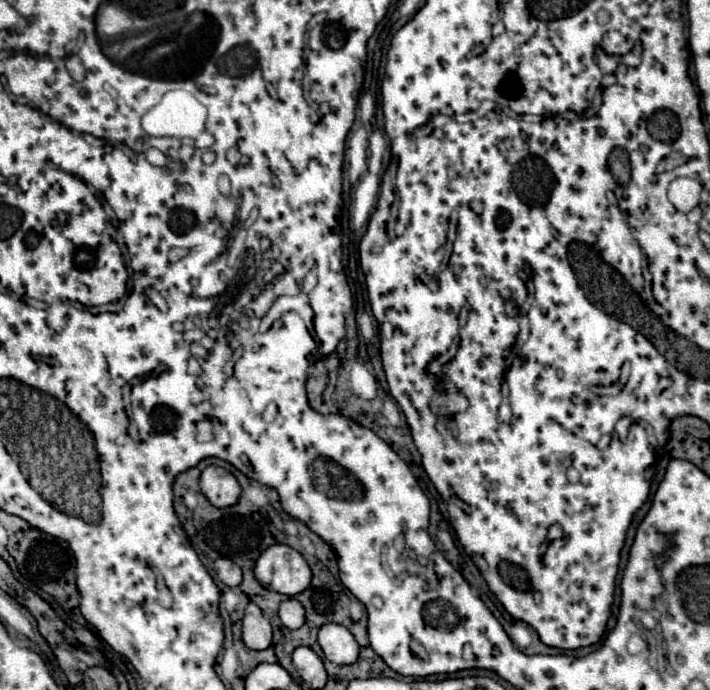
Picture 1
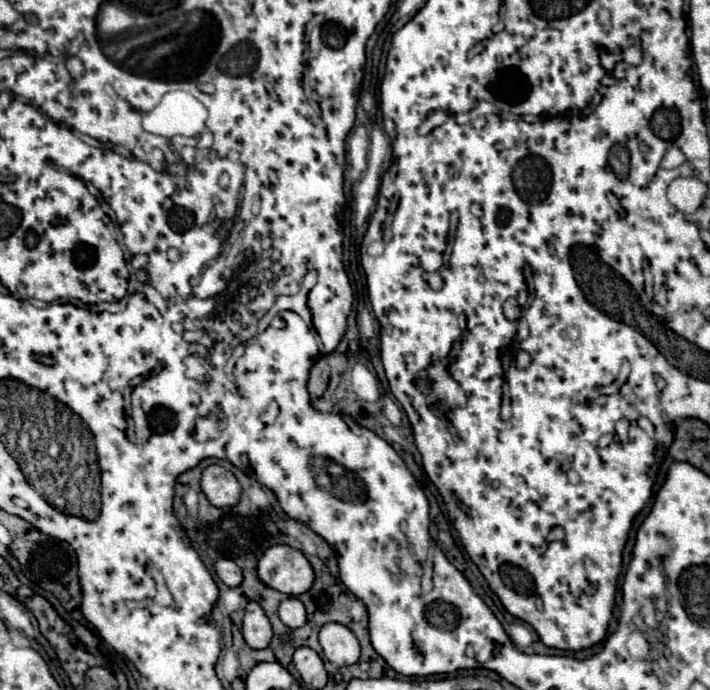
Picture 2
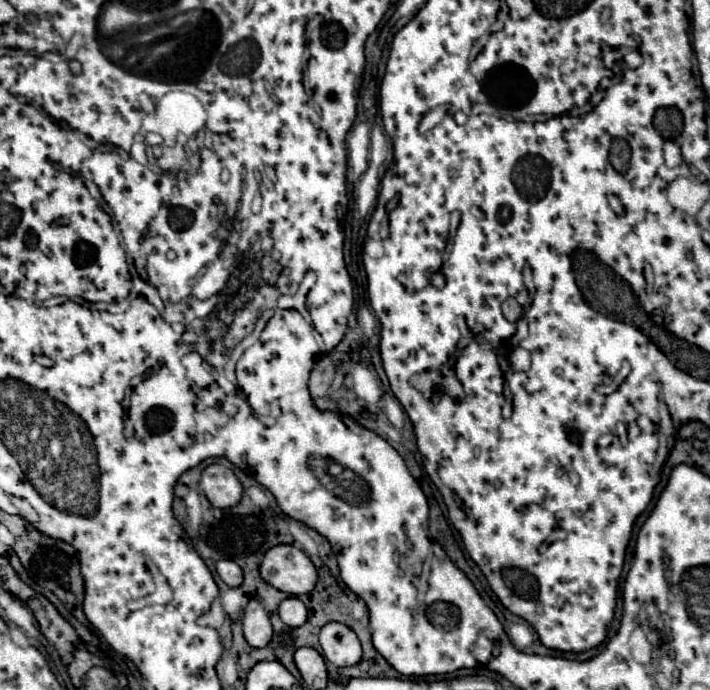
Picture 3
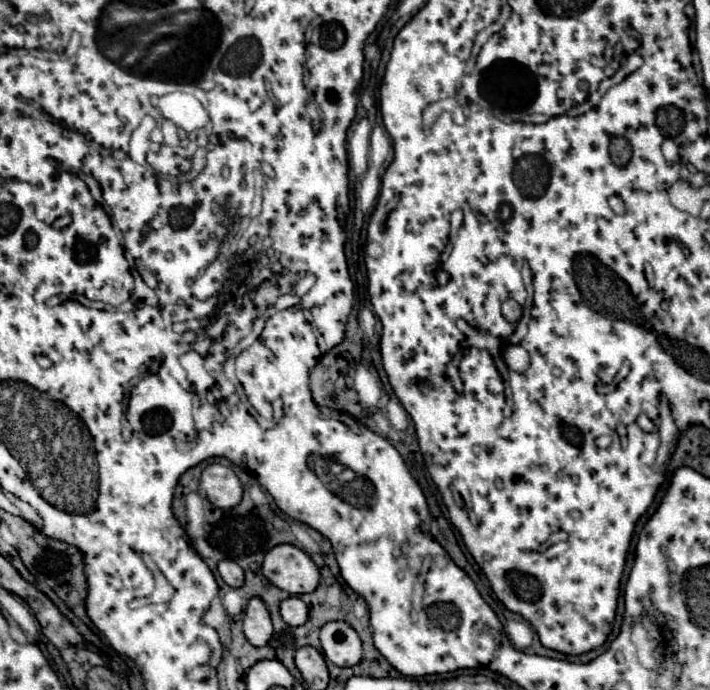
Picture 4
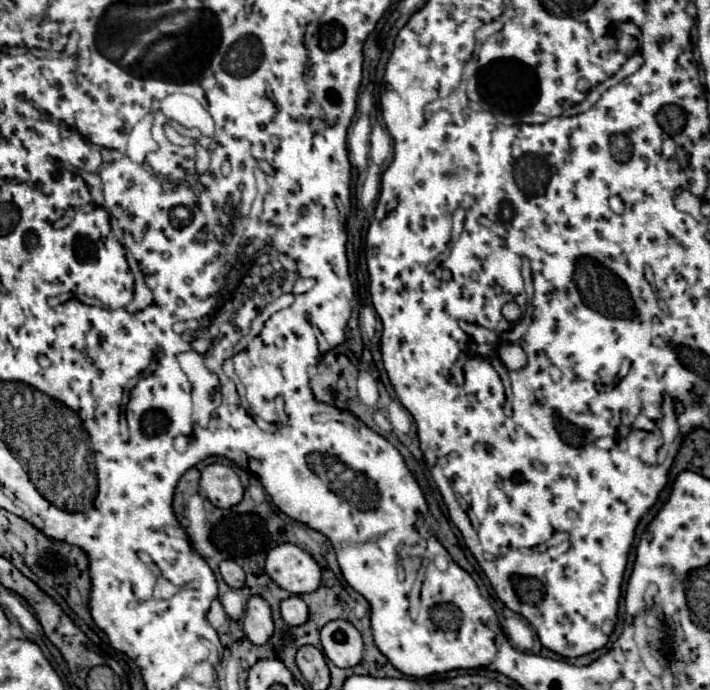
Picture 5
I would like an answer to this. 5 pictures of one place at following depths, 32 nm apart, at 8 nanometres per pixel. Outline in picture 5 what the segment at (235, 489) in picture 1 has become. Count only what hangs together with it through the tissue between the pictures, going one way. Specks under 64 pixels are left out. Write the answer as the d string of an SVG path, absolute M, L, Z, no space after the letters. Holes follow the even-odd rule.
M210 464L202 470L200 490L218 508L232 508L244 496L244 486L240 484L238 474L222 464Z

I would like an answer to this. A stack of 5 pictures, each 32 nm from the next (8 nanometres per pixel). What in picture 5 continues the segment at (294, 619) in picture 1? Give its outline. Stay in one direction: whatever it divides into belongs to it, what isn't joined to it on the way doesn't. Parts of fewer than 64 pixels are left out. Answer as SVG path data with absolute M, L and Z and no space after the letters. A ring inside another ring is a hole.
M290 596L282 602L280 606L282 610L282 618L286 624L290 626L300 626L308 620L308 606L298 598L298 596Z

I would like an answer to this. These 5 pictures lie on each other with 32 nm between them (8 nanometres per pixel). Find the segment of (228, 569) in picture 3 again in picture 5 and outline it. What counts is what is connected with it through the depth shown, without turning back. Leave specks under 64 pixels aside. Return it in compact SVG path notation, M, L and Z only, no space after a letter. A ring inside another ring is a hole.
M234 560L220 562L220 574L230 588L242 588L244 586L244 580L246 580L244 570Z

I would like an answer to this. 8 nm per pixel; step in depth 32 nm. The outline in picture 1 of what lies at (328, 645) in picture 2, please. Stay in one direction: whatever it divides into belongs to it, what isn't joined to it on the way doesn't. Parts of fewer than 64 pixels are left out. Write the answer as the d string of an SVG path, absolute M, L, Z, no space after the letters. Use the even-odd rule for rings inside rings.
M324 624L318 632L318 644L322 646L324 656L338 664L354 664L358 660L360 646L352 632L342 624Z

